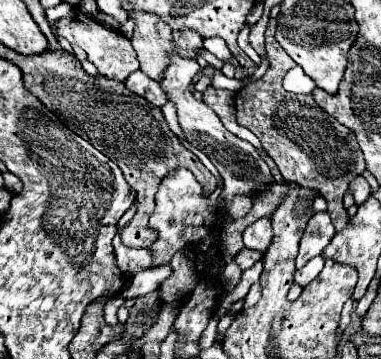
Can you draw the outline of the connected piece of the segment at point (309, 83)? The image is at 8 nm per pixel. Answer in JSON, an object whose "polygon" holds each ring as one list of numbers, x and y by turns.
{"polygon":[[294,66,284,76,284,86,286,86,286,90,296,92,296,94,312,94,316,88,316,82,300,66]]}

